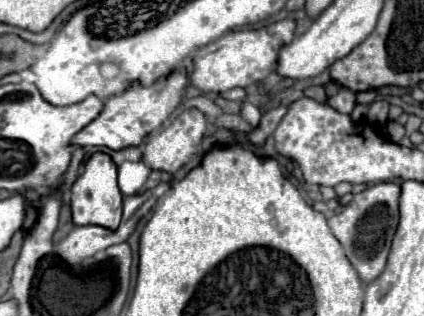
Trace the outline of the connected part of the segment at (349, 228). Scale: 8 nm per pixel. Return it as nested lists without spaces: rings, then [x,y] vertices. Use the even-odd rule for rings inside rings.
[[[376,183],[372,187],[366,187],[362,193],[354,195],[354,199],[344,207],[342,213],[336,213],[328,219],[328,227],[342,243],[346,257],[350,259],[350,263],[354,265],[364,283],[374,281],[386,265],[388,249],[398,225],[398,193],[398,183]]]

